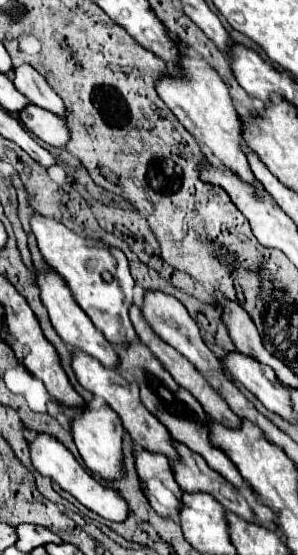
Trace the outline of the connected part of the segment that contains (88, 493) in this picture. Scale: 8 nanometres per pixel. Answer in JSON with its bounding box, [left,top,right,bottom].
[25,428,127,522]

